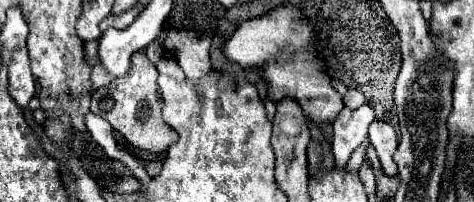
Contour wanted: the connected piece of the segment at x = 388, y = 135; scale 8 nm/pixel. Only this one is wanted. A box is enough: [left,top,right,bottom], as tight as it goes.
[369,120,397,176]

